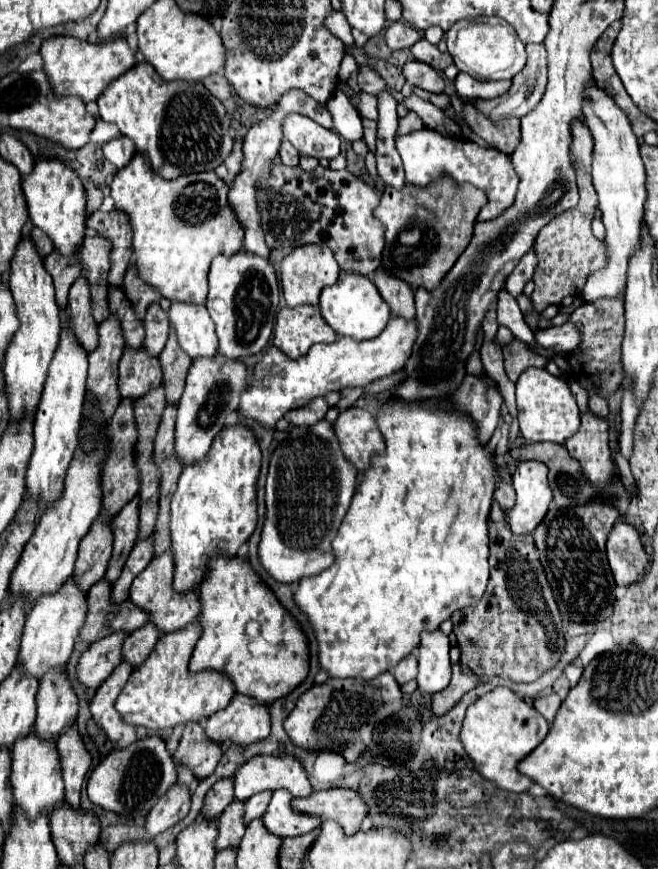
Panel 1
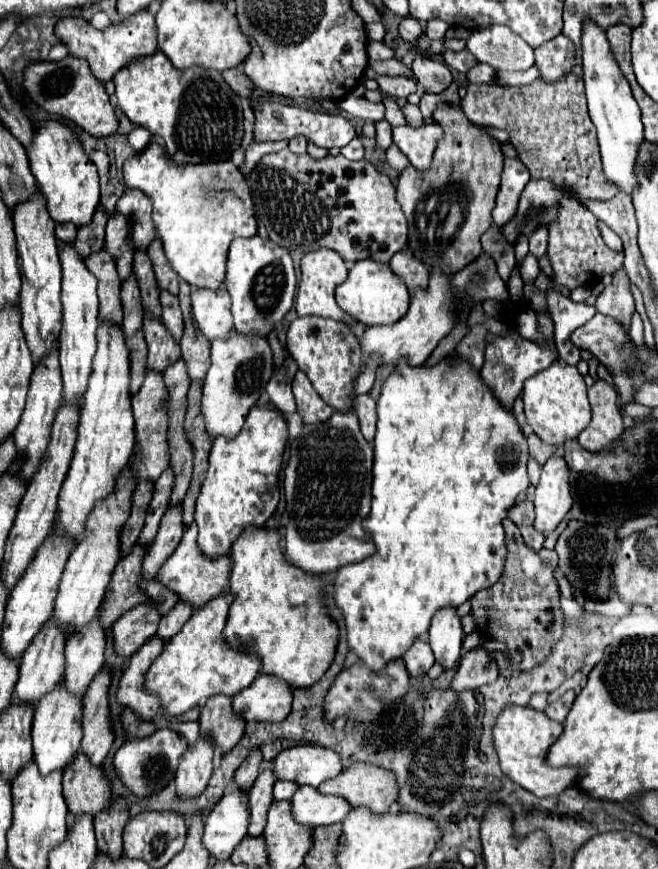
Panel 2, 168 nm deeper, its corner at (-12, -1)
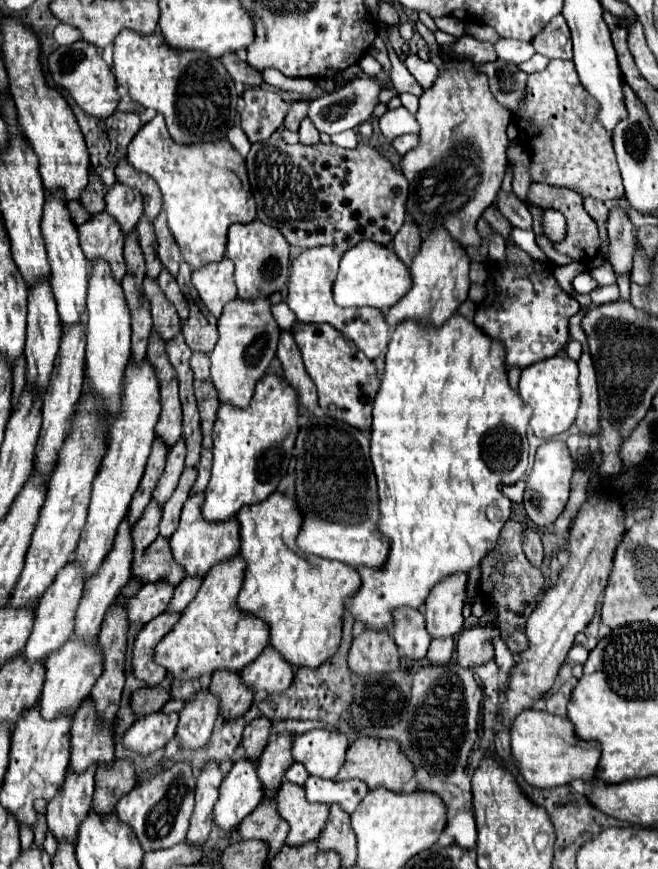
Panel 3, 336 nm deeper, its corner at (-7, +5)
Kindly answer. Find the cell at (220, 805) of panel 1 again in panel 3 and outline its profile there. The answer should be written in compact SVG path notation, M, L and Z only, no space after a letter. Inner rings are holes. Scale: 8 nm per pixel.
M259 718L259 720L253 720L245 726L245 732L243 732L243 748L245 748L245 758L257 762L261 752L265 750L267 742L269 742L269 732L271 728L271 722L265 720L265 718Z

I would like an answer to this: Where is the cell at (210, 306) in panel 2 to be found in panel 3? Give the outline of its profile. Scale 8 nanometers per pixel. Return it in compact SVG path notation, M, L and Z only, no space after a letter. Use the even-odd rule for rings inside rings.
M227 258L195 270L191 282L197 288L203 306L215 318L221 316L221 310L227 302L237 298L237 290L233 284L233 264Z

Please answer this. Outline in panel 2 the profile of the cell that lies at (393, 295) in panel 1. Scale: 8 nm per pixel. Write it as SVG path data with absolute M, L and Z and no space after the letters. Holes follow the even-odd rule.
M404 248L396 252L390 260L390 268L406 282L408 292L412 294L414 288L424 288L430 276L430 270L426 264L414 258L414 252L410 248Z

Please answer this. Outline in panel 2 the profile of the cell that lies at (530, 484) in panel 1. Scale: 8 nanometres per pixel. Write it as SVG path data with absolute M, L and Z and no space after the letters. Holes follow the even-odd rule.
M552 456L542 466L542 478L534 492L536 530L552 532L572 508L570 470L564 458Z

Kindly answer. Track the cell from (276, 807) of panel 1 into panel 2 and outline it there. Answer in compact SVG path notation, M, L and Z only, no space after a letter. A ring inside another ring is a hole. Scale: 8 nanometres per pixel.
M300 786L290 802L296 822L312 828L342 822L346 814L352 810L346 798L318 794L314 786Z

